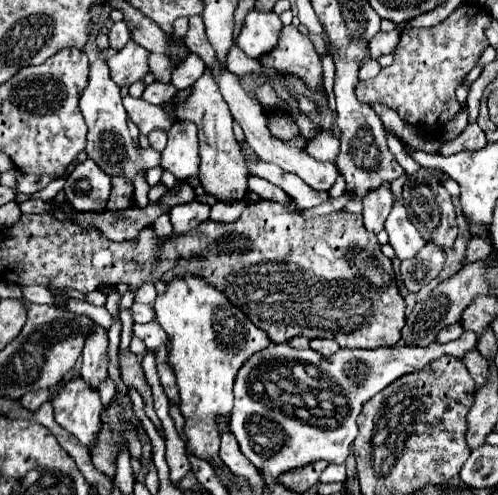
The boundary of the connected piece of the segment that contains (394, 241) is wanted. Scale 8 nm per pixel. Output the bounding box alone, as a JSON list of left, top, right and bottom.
[384,200,426,260]

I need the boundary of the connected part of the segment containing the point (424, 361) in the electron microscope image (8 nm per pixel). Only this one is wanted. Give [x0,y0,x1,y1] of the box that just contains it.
[230,332,476,478]

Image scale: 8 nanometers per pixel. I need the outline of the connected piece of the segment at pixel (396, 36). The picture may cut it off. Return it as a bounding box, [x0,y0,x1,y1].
[370,28,400,58]

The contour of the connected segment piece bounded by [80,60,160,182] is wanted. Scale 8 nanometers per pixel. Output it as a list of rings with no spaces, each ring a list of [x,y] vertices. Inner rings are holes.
[[[96,60],[90,64],[90,82],[88,82],[88,86],[80,98],[80,110],[82,110],[84,122],[88,126],[86,154],[108,176],[124,176],[132,182],[134,176],[138,176],[138,174],[146,176],[146,172],[150,168],[160,164],[160,152],[156,152],[152,148],[138,148],[134,144],[134,140],[130,138],[120,88],[112,82],[106,60]]]

